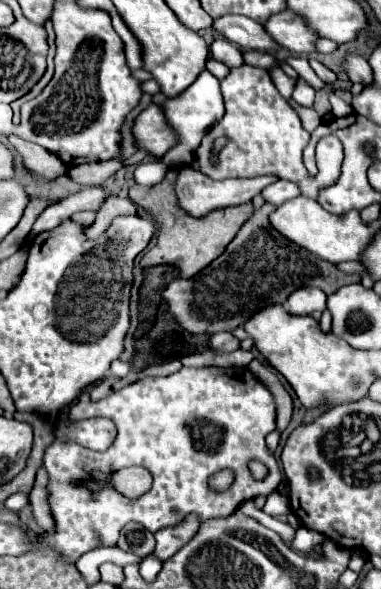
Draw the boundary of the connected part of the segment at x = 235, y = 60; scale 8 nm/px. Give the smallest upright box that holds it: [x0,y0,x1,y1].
[210,38,244,68]

